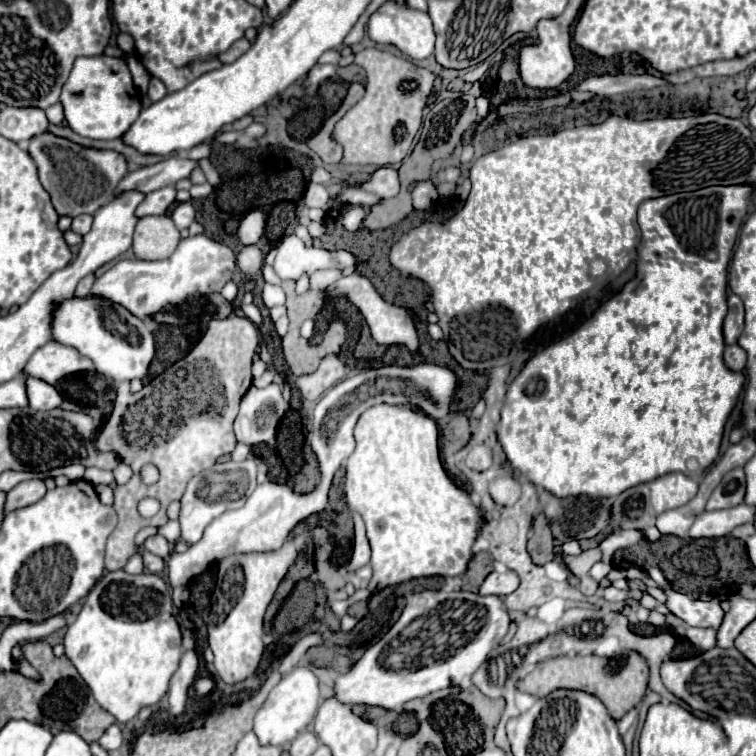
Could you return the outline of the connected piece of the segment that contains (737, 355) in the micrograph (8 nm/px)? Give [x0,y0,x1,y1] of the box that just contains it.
[724,344,746,372]

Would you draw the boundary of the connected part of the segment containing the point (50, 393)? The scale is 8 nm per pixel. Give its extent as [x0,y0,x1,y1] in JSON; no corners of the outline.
[26,378,62,412]

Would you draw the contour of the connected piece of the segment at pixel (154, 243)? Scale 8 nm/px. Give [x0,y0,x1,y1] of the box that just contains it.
[132,214,180,260]

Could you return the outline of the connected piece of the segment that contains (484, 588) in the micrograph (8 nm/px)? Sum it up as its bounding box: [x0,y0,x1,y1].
[480,570,520,596]

